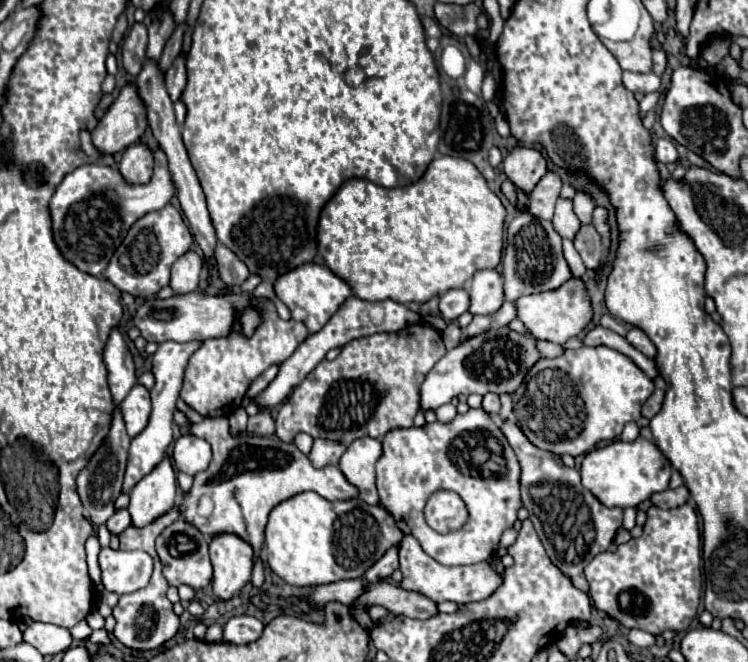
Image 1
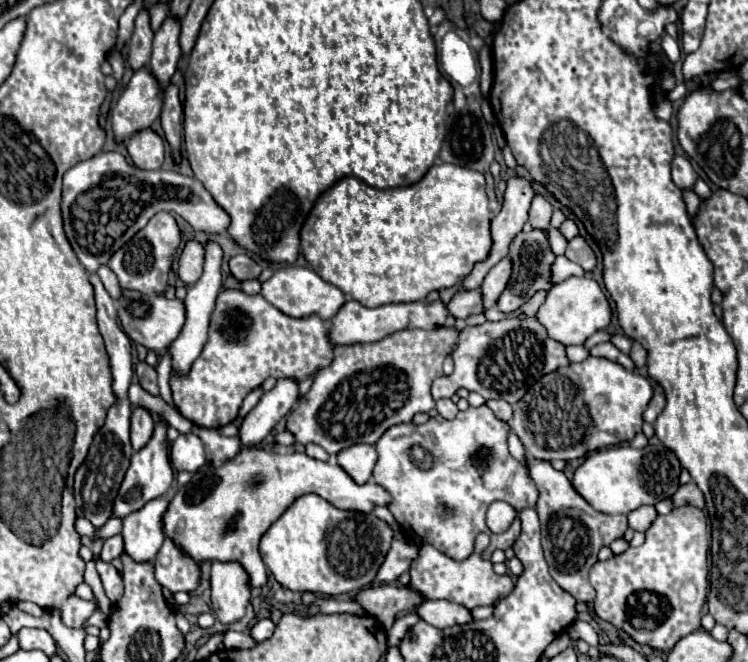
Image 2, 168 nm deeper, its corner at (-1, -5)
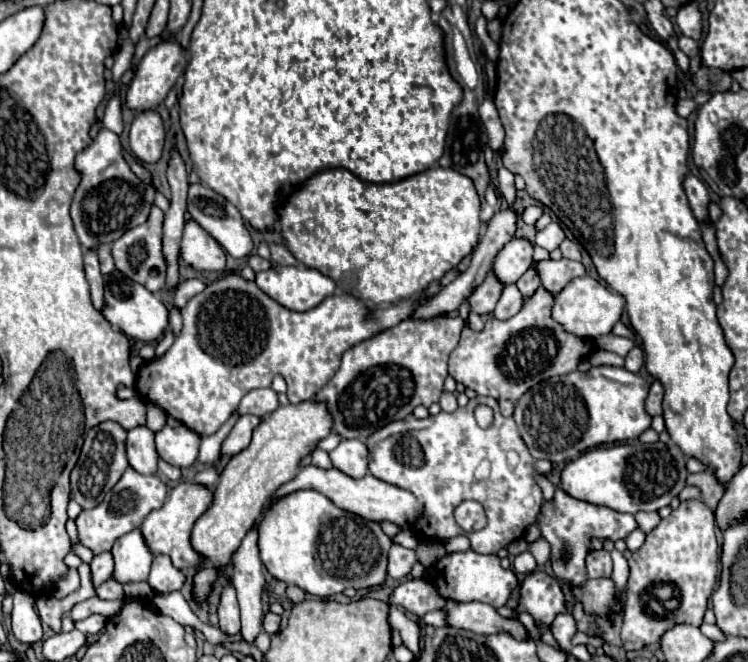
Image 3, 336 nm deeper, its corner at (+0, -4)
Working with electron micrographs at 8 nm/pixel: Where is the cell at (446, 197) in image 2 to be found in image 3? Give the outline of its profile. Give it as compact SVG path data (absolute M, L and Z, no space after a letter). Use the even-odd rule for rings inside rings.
M433 167L433 169L427 169L423 173L417 173L417 175L411 175L403 181L397 181L397 183L383 183L383 185L377 185L377 183L365 183L361 181L359 177L355 177L351 171L347 169L327 169L327 171L321 171L321 173L315 173L311 179L307 179L285 203L285 207L281 207L279 215L281 215L281 233L287 241L287 249L293 253L293 257L297 261L301 261L303 265L307 267L313 267L317 271L321 271L323 275L331 277L337 287L355 297L355 299L361 299L369 305L395 305L403 299L409 299L417 293L423 293L429 283L433 281L439 281L447 271L455 269L463 257L467 257L475 245L479 243L479 231L481 231L481 217L479 217L479 209L481 209L481 201L479 201L479 195L477 195L477 189L473 185L473 181L467 177L467 175L461 175L453 169L445 169L445 167Z

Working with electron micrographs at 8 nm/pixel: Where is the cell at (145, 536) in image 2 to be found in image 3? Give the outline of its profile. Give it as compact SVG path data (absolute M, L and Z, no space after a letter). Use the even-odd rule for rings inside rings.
M133 529L131 533L125 533L119 537L111 549L115 557L115 571L113 577L119 583L127 581L145 581L151 569L153 551L149 549L141 529Z

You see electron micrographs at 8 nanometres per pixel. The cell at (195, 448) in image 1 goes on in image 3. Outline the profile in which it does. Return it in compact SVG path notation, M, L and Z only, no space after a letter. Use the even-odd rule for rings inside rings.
M165 425L159 433L155 433L155 445L163 461L167 461L173 467L185 469L195 465L201 437L195 431L187 429L185 425L177 429Z

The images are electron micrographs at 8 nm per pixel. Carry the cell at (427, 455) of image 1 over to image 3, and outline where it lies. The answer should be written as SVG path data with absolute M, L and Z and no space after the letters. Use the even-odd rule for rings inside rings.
M477 397L467 403L467 407L459 407L455 413L439 413L431 415L427 419L415 419L413 415L403 421L393 421L391 425L385 425L383 429L375 431L367 439L369 447L369 471L373 477L397 485L405 491L411 491L417 501L423 505L421 521L427 525L427 531L433 533L435 539L447 541L455 535L467 535L471 541L471 549L475 553L497 553L501 547L507 547L511 541L517 541L525 535L527 525L537 519L541 505L543 505L543 493L539 485L533 479L533 457L529 455L523 439L519 437L517 425L513 417L503 417L499 413L499 405L493 397ZM477 405L487 405L493 409L493 423L487 429L481 429L475 421L475 409ZM473 499L479 501L487 513L487 527L475 533L465 533L455 517L455 507L465 501Z

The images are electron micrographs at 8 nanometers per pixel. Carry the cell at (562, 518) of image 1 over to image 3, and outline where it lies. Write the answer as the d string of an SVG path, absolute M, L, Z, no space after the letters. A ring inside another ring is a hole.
M561 487L555 489L555 495L551 501L545 501L537 517L537 523L541 529L541 537L551 545L551 569L555 577L571 587L583 587L589 581L587 569L585 569L585 557L591 551L591 539L617 541L617 539L625 539L633 529L637 529L633 515L617 513L607 507L579 501L567 495Z

